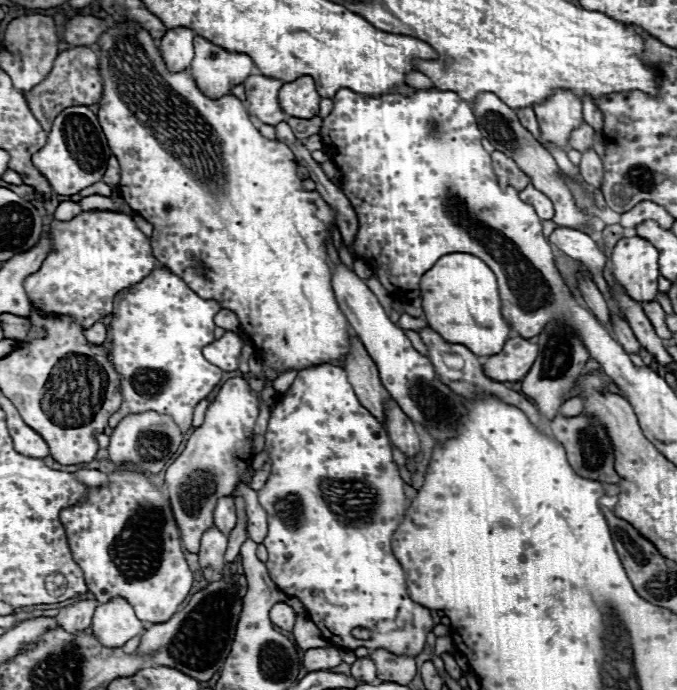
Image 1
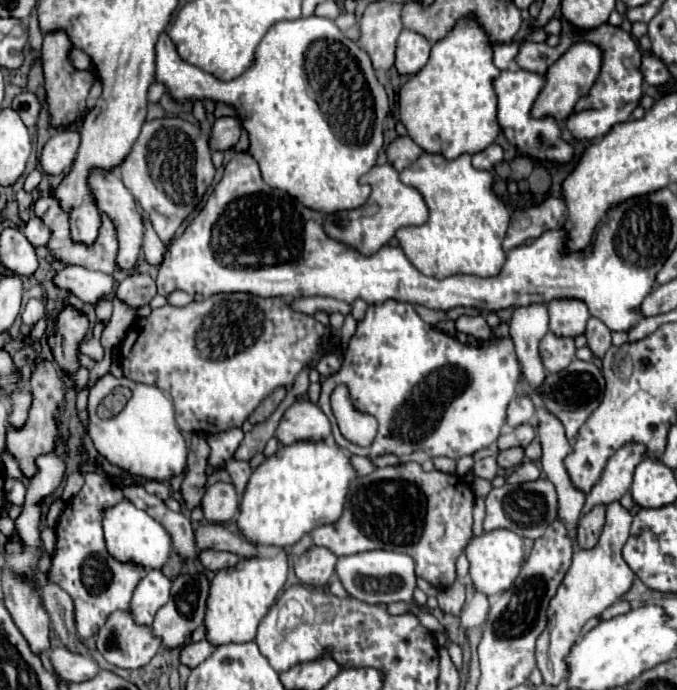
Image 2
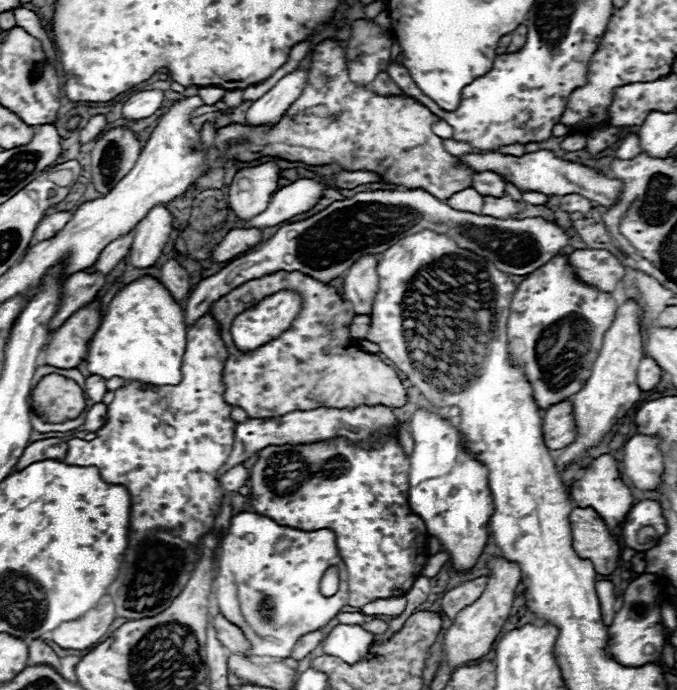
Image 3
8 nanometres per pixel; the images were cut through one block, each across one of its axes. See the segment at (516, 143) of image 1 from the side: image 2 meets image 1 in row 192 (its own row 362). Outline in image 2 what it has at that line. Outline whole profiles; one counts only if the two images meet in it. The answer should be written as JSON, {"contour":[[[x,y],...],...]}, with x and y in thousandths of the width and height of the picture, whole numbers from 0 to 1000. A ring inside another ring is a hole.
{"contour":[[[809,481],[801,493],[801,525],[806,528],[806,536],[812,542],[833,536],[851,513],[848,490],[821,487],[818,481]]]}

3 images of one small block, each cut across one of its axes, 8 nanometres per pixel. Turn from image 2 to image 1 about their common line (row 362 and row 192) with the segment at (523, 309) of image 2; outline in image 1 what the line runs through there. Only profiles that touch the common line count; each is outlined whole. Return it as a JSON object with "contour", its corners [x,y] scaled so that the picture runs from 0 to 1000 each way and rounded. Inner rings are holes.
{"contour":[[[780,267],[774,275],[768,275],[768,287],[777,290],[780,296],[786,296],[801,319],[812,319],[818,313],[815,293],[798,275],[792,275],[786,267]]]}

